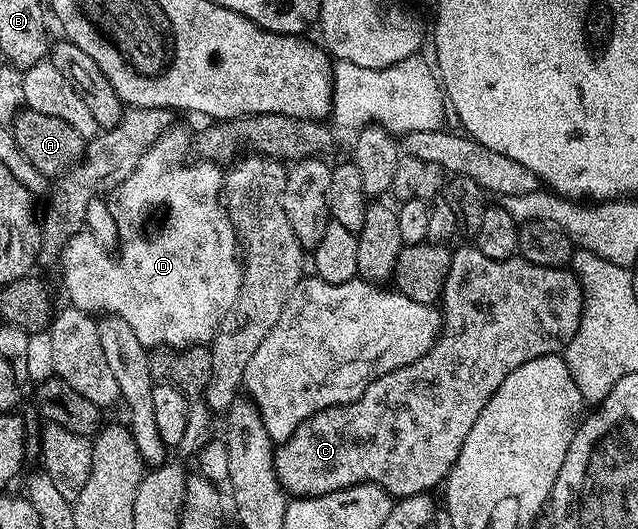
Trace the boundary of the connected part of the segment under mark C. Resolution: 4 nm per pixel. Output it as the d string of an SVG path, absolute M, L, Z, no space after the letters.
M473 244L461 246L458 250L454 249L451 253L451 266L447 268L447 280L443 284L443 292L439 299L439 309L443 315L441 332L433 341L432 348L419 360L379 376L379 380L370 384L354 402L349 402L346 406L329 406L326 410L312 414L303 425L297 426L292 436L276 447L273 456L273 464L281 489L286 495L299 498L314 498L320 494L330 494L336 490L358 486L364 482L374 482L377 486L382 486L386 492L393 495L394 499L435 491L436 486L438 489L448 478L459 456L459 448L463 448L463 440L467 440L467 432L471 432L475 420L479 420L479 412L487 408L487 400L495 396L499 384L503 384L503 380L507 380L507 376L511 376L511 372L515 372L515 368L519 368L527 360L535 360L539 356L548 354L560 355L565 345L571 340L571 336L575 336L579 328L581 310L585 305L587 305L587 299L581 295L580 281L572 269L559 266L547 268L539 264L531 264L526 258L520 256L507 260L491 260L491 256L483 256L483 252L479 252Z

